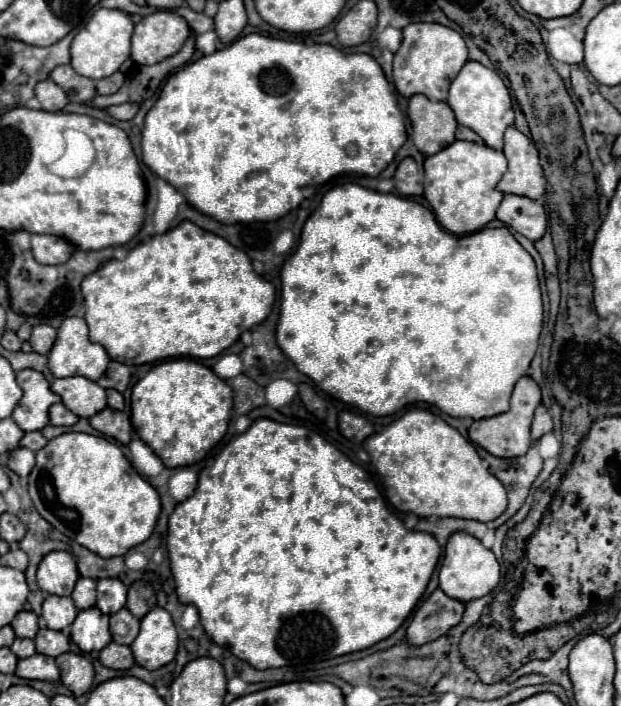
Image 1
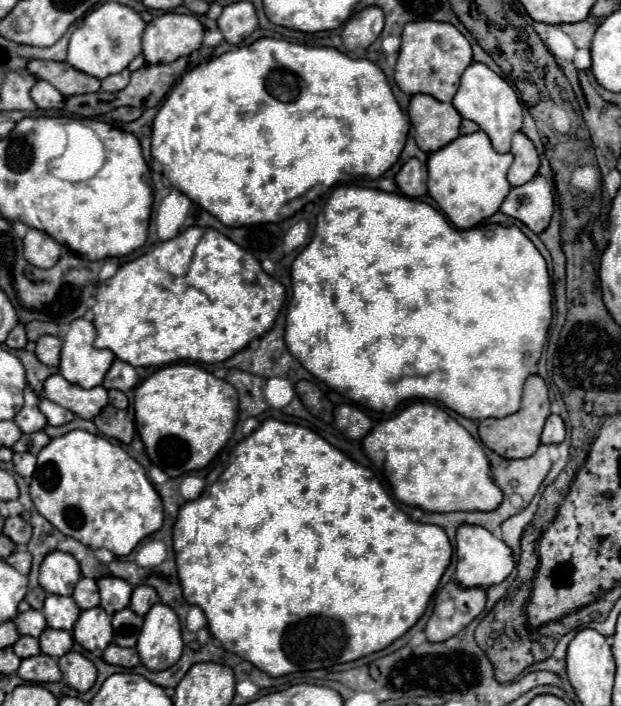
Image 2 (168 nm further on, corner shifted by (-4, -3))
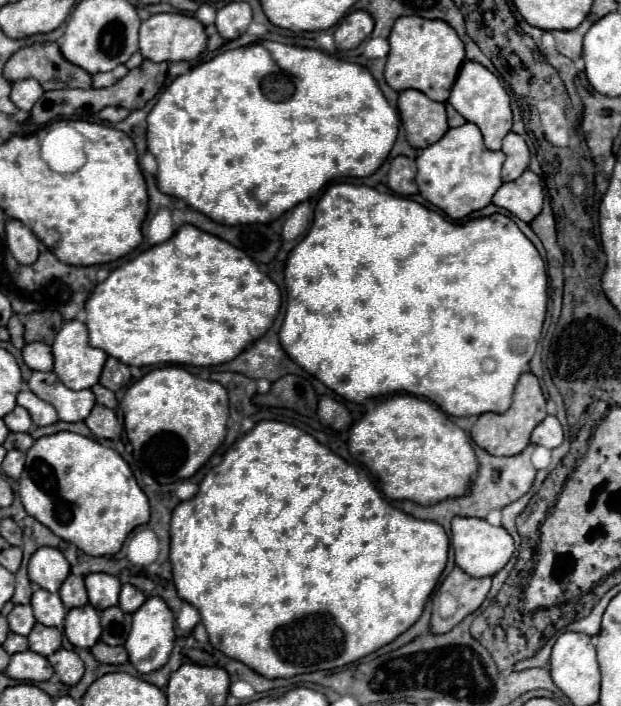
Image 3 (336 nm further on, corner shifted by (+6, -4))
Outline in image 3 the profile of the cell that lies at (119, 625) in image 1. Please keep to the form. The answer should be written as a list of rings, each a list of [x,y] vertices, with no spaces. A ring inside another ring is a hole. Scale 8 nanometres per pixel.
[[[118,606],[106,608],[100,616],[102,616],[102,642],[106,642],[108,646],[124,644],[130,632],[132,616],[122,612]]]

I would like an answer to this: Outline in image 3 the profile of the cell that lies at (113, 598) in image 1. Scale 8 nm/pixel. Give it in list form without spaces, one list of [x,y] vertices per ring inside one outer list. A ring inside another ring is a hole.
[[[88,574],[86,578],[86,590],[90,598],[90,606],[94,606],[98,612],[118,606],[118,594],[120,594],[120,580],[110,574]]]

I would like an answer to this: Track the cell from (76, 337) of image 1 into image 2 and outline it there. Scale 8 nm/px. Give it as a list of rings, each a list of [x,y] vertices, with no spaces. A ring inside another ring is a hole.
[[[76,319],[68,325],[68,333],[62,343],[60,375],[74,385],[92,389],[102,385],[108,367],[116,355],[108,349],[94,347],[96,329],[88,319]]]

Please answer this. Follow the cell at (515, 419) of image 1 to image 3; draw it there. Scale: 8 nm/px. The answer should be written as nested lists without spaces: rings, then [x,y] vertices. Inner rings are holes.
[[[522,374],[516,390],[514,390],[514,400],[512,406],[508,408],[508,412],[504,414],[482,414],[476,424],[472,426],[470,434],[472,440],[484,448],[486,452],[490,452],[492,456],[516,456],[518,452],[522,452],[528,444],[530,444],[530,434],[532,430],[546,418],[546,400],[542,396],[538,378],[534,374]]]

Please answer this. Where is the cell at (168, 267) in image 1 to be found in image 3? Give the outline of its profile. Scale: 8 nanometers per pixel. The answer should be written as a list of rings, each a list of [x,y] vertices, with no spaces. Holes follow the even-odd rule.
[[[184,224],[170,240],[156,244],[100,282],[86,302],[88,338],[94,348],[122,360],[126,366],[190,364],[216,366],[234,360],[248,344],[266,334],[280,310],[278,286],[258,270],[252,258],[196,226]]]

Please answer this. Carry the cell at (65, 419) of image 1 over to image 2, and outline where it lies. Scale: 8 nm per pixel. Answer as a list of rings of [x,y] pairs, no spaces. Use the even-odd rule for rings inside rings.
[[[40,397],[40,411],[46,415],[48,425],[66,425],[66,423],[70,423],[74,419],[72,411],[68,411],[68,409],[56,405],[56,403],[52,403],[46,397]]]

